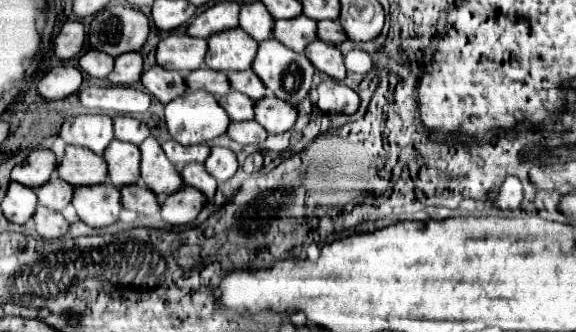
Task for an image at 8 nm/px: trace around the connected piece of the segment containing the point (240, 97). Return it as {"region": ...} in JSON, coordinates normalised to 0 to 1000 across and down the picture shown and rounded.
{"region":[[[403,271],[382,295],[382,313],[399,343],[403,361],[438,361],[441,355],[441,307],[427,283]]]}

